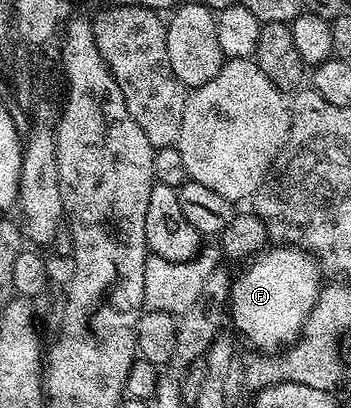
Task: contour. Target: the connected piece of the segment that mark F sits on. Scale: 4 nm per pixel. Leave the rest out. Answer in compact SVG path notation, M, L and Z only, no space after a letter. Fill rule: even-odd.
M276 244L246 262L247 270L231 282L229 321L263 355L275 355L299 340L319 299L321 266L305 249ZM275 248L275 249L271 249Z

